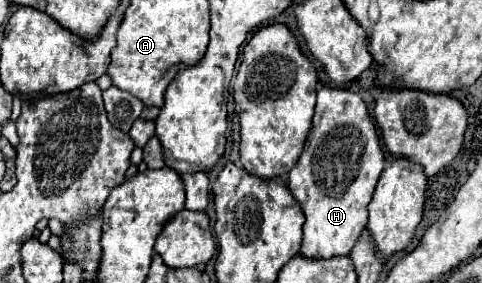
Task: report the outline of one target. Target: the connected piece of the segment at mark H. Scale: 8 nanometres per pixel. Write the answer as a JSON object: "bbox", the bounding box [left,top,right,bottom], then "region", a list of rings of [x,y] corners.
{"bbox":[289,85,385,257],"region":[[[321,85],[313,127],[305,139],[303,153],[289,173],[289,189],[305,213],[301,255],[335,257],[349,255],[367,225],[367,205],[377,179],[385,167],[385,153],[377,129],[363,99],[349,91]]]}

